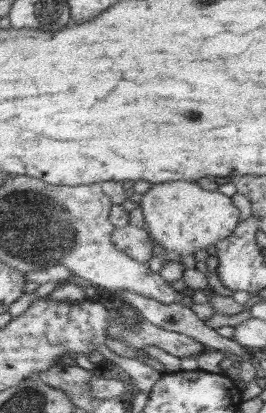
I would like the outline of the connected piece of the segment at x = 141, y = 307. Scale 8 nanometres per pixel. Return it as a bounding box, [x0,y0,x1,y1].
[120,290,245,359]

